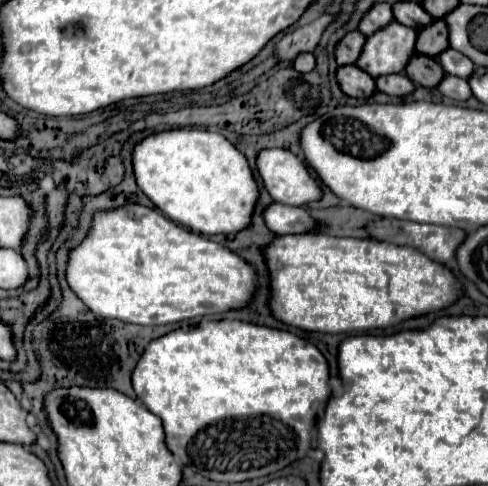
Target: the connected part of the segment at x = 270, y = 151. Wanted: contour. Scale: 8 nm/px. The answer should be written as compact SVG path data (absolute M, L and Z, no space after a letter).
M264 148L256 156L262 184L274 202L302 206L320 198L320 188L298 156L282 148Z

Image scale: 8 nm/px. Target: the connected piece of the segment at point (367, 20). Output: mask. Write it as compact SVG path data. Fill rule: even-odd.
M386 2L374 4L374 6L362 16L362 20L360 20L360 24L358 24L358 30L360 30L364 36L368 36L368 34L372 34L372 30L378 30L380 26L386 26L386 24L392 22L392 20L394 20L394 16L392 16L392 6L390 6L390 4L386 4Z

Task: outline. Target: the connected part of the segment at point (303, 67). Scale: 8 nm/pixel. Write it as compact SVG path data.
M300 52L300 54L294 58L294 68L296 68L298 72L310 72L310 70L314 68L314 64L316 64L316 60L314 60L314 56L312 56L310 52Z

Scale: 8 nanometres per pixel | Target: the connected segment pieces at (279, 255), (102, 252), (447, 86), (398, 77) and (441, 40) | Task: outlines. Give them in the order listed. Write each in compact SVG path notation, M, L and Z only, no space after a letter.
M322 232L280 234L262 248L264 262L270 276L268 308L282 324L302 328L308 332L348 334L360 330L374 330L398 324L400 320L440 310L458 298L456 278L438 262L424 258L418 250L406 246L392 246L386 242L336 238Z
M140 204L96 210L86 238L68 252L64 280L68 288L96 316L144 326L172 324L194 316L242 308L256 288L256 274L252 266L230 252L226 246L216 244L202 234L194 234L160 212Z
M444 74L444 78L438 84L438 90L452 100L468 100L472 96L468 82L464 78L458 78L452 74Z
M382 74L382 76L374 78L374 82L376 82L376 88L380 92L394 94L394 96L404 96L404 94L414 90L410 78L404 74Z
M436 18L436 20L432 20L432 24L418 30L416 50L420 54L436 56L436 54L440 54L440 50L446 50L446 48L448 48L448 34L446 34L446 26L444 26L442 18Z

